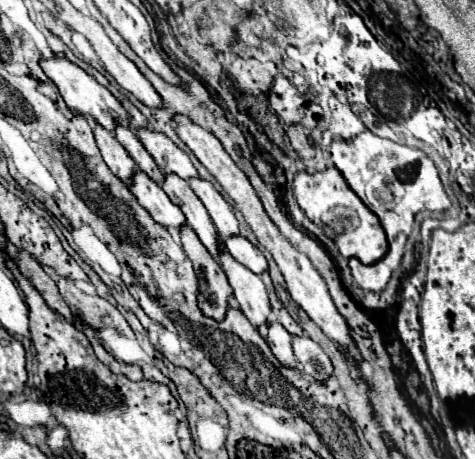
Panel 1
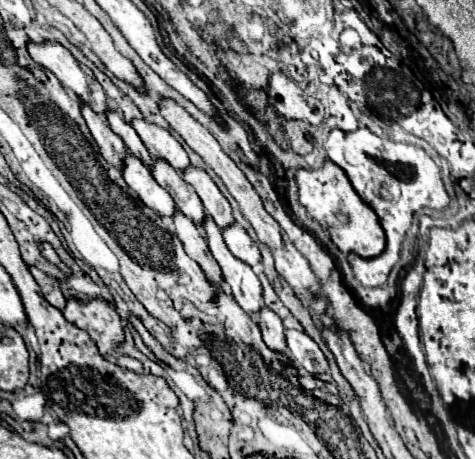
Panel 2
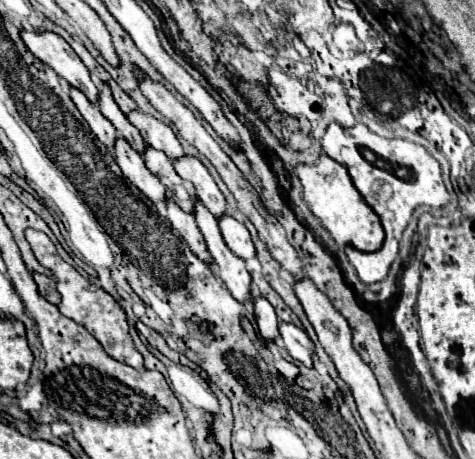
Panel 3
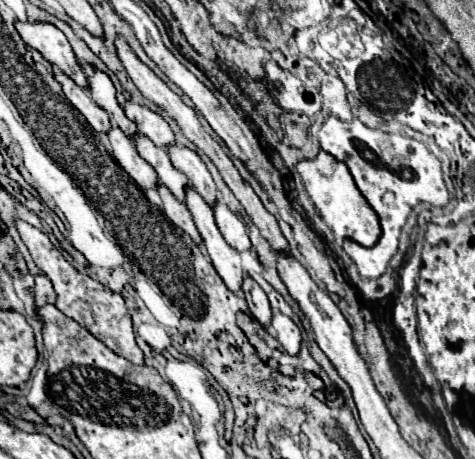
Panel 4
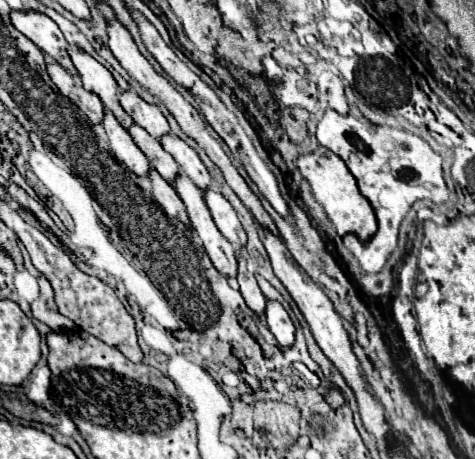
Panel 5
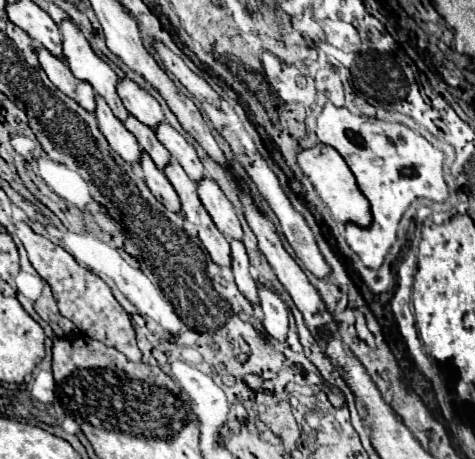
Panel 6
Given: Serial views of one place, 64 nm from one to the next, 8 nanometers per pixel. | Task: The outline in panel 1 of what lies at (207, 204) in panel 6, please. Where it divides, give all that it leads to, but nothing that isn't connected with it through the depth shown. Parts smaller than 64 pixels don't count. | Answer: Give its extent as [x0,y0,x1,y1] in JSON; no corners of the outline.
[226,236,268,276]

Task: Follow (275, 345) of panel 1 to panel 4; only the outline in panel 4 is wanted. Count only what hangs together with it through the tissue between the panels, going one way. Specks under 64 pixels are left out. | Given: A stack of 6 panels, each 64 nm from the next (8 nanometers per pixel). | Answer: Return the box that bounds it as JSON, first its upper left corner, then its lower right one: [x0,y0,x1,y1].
[242,276,272,328]

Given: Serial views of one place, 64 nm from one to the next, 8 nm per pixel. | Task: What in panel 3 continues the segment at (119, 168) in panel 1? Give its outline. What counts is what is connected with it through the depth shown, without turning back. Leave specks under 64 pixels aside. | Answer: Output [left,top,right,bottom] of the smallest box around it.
[70,88,118,152]

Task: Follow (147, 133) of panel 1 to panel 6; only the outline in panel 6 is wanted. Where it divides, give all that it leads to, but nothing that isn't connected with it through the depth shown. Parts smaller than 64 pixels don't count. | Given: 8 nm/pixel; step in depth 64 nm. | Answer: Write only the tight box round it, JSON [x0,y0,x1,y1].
[118,78,164,130]

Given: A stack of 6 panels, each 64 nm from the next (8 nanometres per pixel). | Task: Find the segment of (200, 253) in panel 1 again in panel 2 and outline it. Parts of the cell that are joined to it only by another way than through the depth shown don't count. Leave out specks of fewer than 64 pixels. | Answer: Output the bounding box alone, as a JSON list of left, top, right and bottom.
[174,212,224,290]

